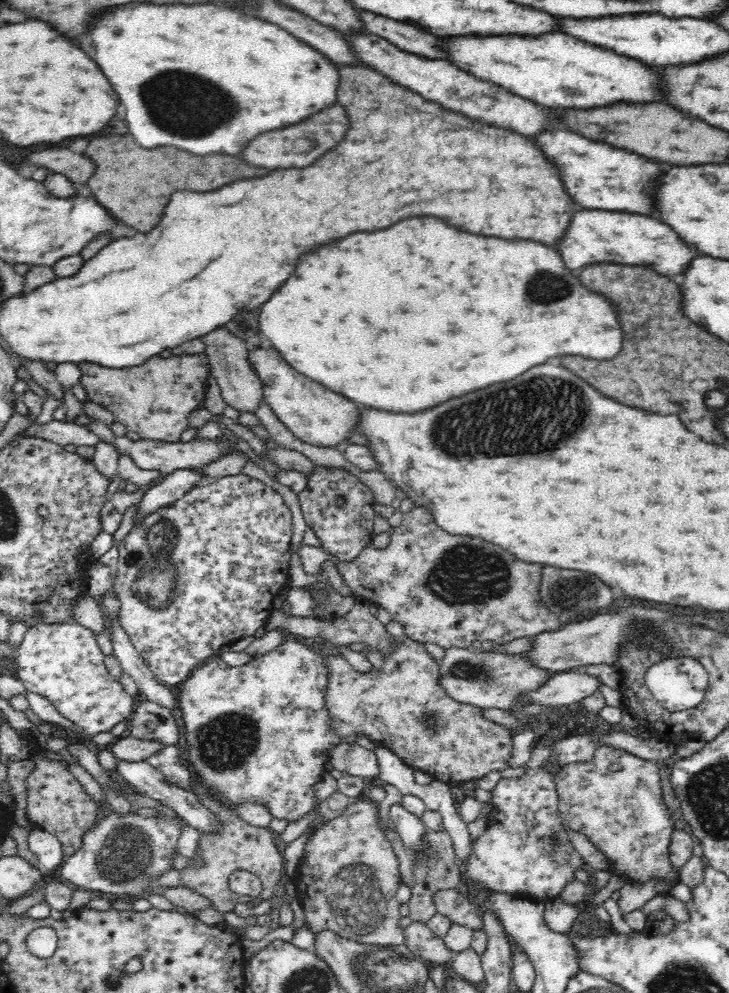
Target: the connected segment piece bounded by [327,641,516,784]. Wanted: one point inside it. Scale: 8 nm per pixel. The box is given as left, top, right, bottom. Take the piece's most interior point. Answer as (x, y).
(402, 707)

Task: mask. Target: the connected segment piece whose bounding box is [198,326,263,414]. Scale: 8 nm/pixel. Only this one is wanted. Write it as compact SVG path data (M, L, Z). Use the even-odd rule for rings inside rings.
M218 326L202 336L198 336L202 344L204 344L204 351L209 356L211 362L214 379L216 379L221 390L223 401L228 407L234 408L240 412L256 412L263 402L262 383L252 371L250 363L246 361L246 343L244 340L232 335L224 326Z

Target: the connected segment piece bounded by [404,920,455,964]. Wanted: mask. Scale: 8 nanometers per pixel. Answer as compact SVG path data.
M414 920L404 932L405 944L412 955L430 960L432 964L443 964L453 960L455 951L448 948L443 939L434 936L425 922Z

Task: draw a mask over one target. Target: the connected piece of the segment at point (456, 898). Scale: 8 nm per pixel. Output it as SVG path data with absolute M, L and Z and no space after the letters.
M444 889L435 894L437 912L473 931L483 928L480 906L476 899L465 890Z

